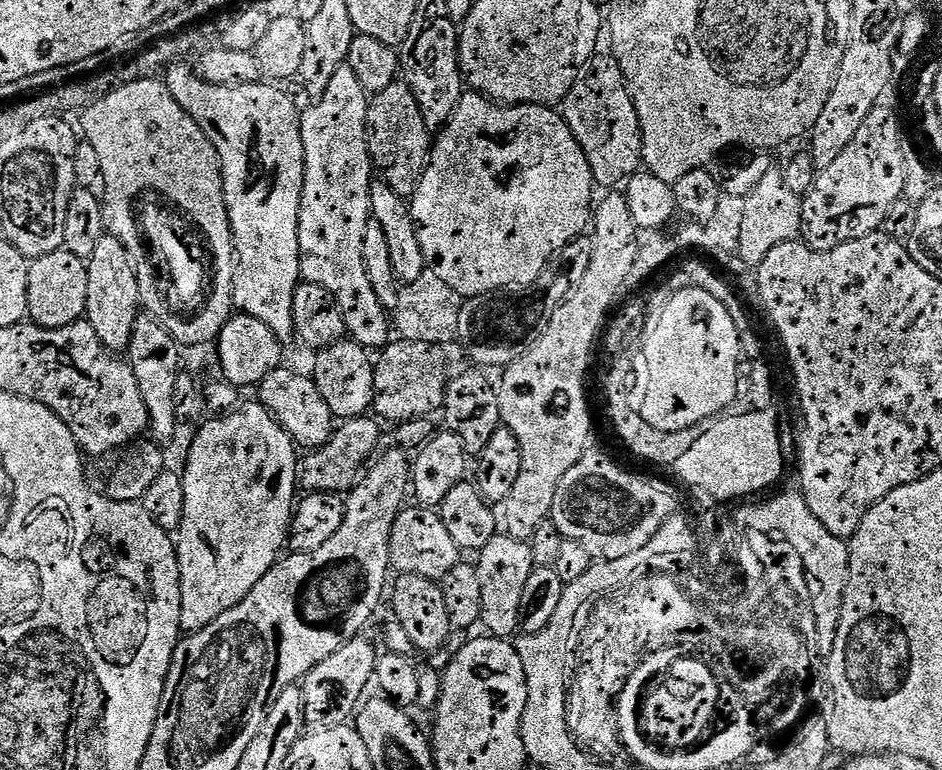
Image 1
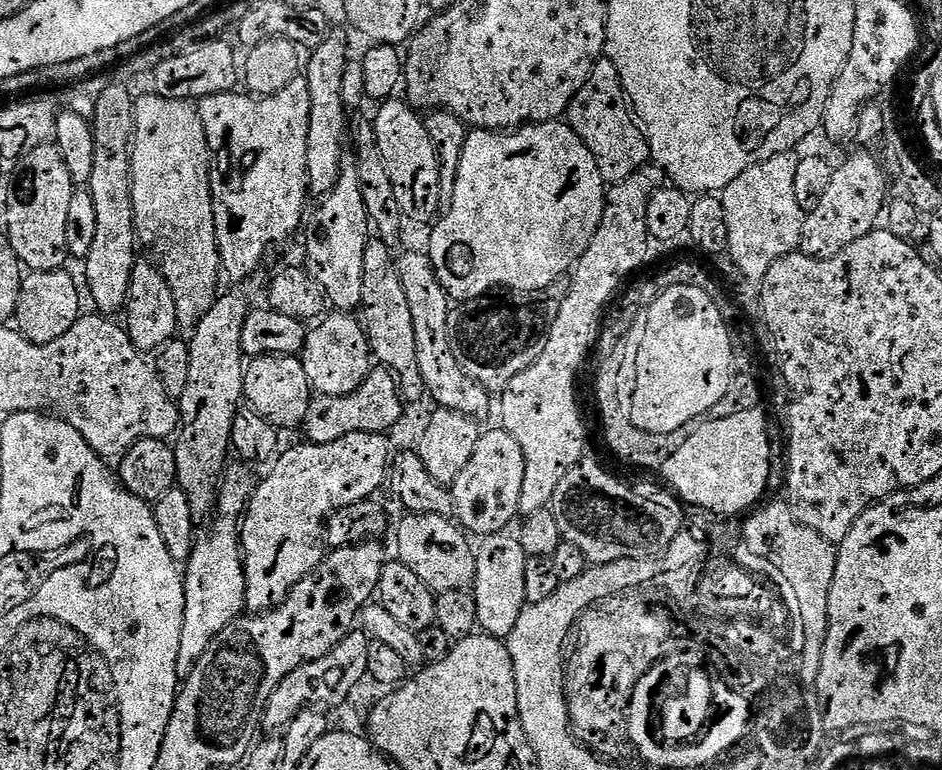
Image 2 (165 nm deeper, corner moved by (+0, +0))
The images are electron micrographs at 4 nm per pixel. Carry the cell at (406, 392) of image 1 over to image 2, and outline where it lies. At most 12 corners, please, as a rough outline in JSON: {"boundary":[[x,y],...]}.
{"boundary":[[383,366],[345,396],[316,396],[302,425],[314,444],[387,433],[406,407]]}

